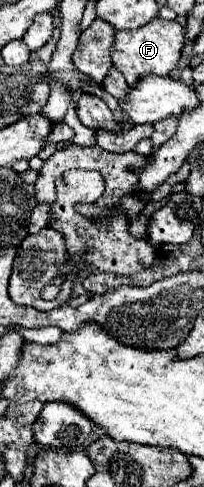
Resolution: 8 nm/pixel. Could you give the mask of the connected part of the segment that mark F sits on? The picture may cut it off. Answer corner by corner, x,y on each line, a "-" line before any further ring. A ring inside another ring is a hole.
157,17
155,21
143,25
141,29
117,31
111,59
115,69
119,69
127,79
127,83
133,87
133,83
137,83
147,75
169,75
179,65
183,43
185,43
183,27
177,21
165,21

